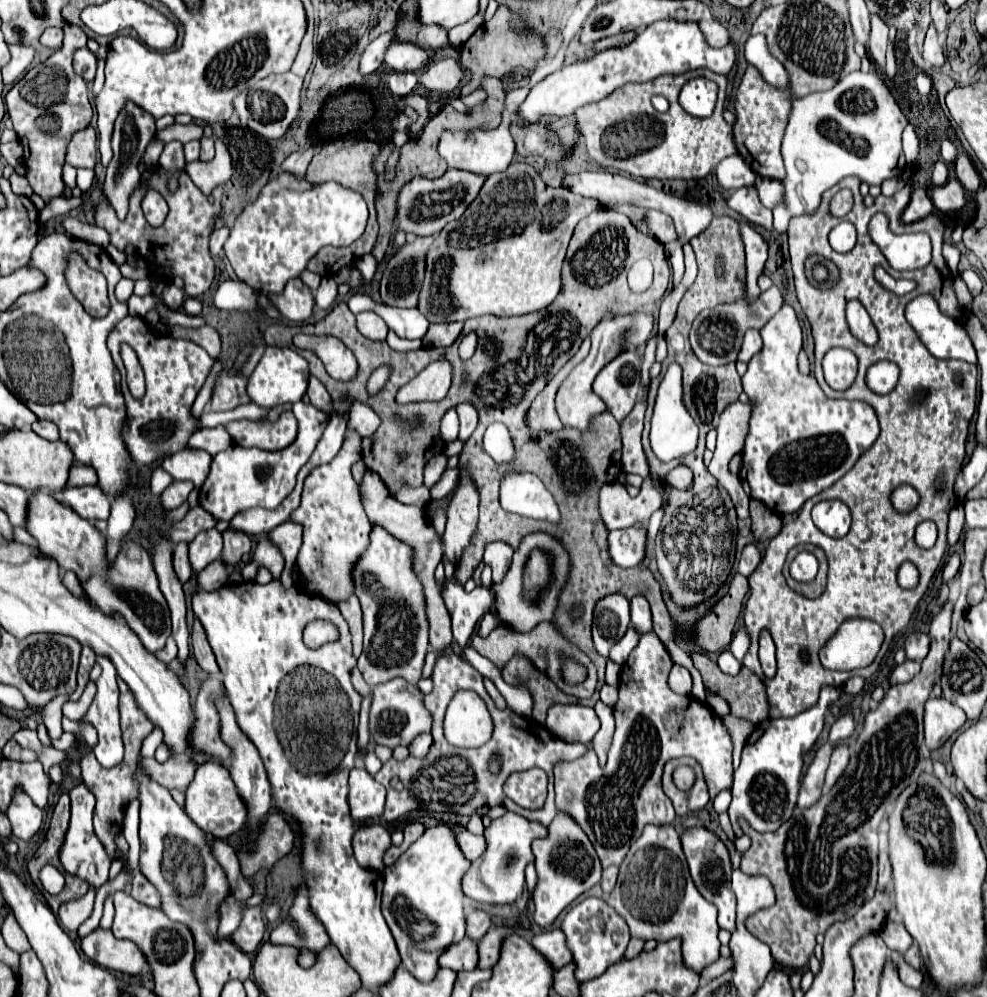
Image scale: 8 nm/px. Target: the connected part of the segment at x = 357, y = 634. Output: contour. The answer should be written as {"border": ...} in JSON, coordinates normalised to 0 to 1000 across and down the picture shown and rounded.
{"border":[[[355,597],[351,603],[338,603],[338,607],[344,611],[349,621],[353,623],[355,635],[357,635],[357,647],[359,647],[359,657],[363,659],[367,653],[367,615],[365,615],[365,605],[359,597]]]}

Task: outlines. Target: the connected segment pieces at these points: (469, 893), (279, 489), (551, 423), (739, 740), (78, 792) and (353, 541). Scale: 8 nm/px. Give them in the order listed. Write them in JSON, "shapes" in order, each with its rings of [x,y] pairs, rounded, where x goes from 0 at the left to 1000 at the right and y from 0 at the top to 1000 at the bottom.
{"shapes":[[[[513,815],[505,821],[501,821],[490,831],[490,840],[494,844],[492,858],[488,858],[488,862],[480,864],[476,874],[468,882],[468,892],[470,892],[472,900],[486,904],[486,906],[507,906],[507,908],[521,906],[523,900],[531,892],[531,872],[541,862],[539,854],[537,854],[537,846],[541,840],[551,840],[551,838],[553,838],[551,827],[547,827],[543,823],[535,823],[523,815]]],[[[302,402],[296,406],[296,414],[302,420],[302,438],[300,442],[286,450],[286,452],[265,452],[265,450],[247,450],[247,448],[233,448],[229,452],[223,452],[215,460],[215,470],[203,488],[203,507],[217,517],[219,523],[233,523],[239,515],[249,513],[253,509],[267,509],[278,511],[286,505],[286,501],[298,490],[300,476],[306,470],[306,466],[314,460],[318,454],[330,426],[332,416],[318,408],[316,404]]],[[[586,354],[575,366],[571,366],[567,370],[567,374],[551,388],[551,392],[541,400],[537,412],[535,412],[535,424],[537,424],[537,434],[539,438],[545,438],[547,432],[563,432],[563,430],[569,430],[569,424],[563,416],[563,410],[561,410],[561,400],[563,400],[563,392],[565,388],[569,386],[569,382],[575,378],[575,374],[580,372],[580,368],[584,364],[588,364],[590,360],[594,358],[594,354]]],[[[736,717],[736,719],[734,719],[734,725],[736,725],[736,729],[738,729],[740,735],[742,735],[742,743],[744,743],[743,769],[746,771],[751,763],[754,743],[756,743],[756,739],[762,735],[764,727],[762,727],[762,725],[756,725],[756,721],[748,721],[748,719],[744,719],[744,717]]],[[[81,785],[79,789],[75,789],[71,793],[71,801],[73,801],[73,821],[71,821],[73,825],[71,825],[71,831],[67,836],[67,846],[63,848],[63,854],[61,854],[61,864],[65,868],[65,874],[87,882],[91,888],[95,888],[99,892],[109,882],[113,862],[107,856],[103,844],[97,840],[95,829],[93,829],[95,797],[93,797],[93,793],[89,791],[87,785]]],[[[351,430],[349,446],[336,464],[320,468],[308,482],[306,505],[294,519],[308,529],[308,545],[302,555],[302,569],[312,585],[306,593],[324,593],[332,601],[351,601],[355,593],[355,569],[363,557],[373,549],[373,535],[377,531],[367,509],[363,488],[355,476],[359,460],[367,458],[367,438],[359,430]]]]}

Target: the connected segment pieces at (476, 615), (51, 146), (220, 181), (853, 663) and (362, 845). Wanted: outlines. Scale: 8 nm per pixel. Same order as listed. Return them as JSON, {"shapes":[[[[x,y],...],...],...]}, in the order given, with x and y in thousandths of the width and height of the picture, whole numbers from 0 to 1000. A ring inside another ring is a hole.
{"shapes":[[[[462,579],[444,585],[450,607],[458,619],[460,641],[470,649],[480,635],[484,621],[496,611],[496,593],[492,589],[472,595]]],[[[67,23],[65,45],[55,55],[51,55],[45,63],[32,67],[26,73],[26,77],[22,77],[6,95],[8,109],[10,111],[16,109],[16,119],[12,119],[12,123],[24,147],[24,165],[28,172],[26,178],[34,194],[41,196],[45,204],[65,196],[67,186],[63,180],[63,168],[65,168],[67,143],[71,141],[71,135],[75,131],[87,129],[93,121],[93,105],[89,99],[87,81],[83,81],[81,75],[77,75],[73,69],[73,57],[79,49],[87,47],[87,41],[89,37],[81,27]],[[39,117],[43,117],[43,121],[36,121]]],[[[219,139],[219,155],[213,163],[205,163],[205,161],[197,161],[197,163],[190,163],[190,176],[195,180],[195,184],[205,190],[211,200],[217,200],[215,198],[215,192],[221,188],[221,186],[229,186],[237,174],[237,165],[235,165],[235,155],[231,151],[231,147]]],[[[857,621],[835,645],[829,659],[835,671],[862,673],[874,670],[890,657],[896,635],[881,621]]],[[[385,825],[367,827],[357,840],[357,852],[361,862],[367,870],[377,874],[385,874],[385,868],[389,870],[387,858],[391,850],[395,850],[395,836]]]]}

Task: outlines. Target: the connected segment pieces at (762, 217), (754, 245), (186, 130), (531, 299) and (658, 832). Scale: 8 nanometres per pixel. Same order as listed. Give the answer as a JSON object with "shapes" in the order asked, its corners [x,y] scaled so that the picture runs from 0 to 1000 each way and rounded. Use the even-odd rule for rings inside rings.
{"shapes":[[[[764,186],[750,188],[742,194],[742,198],[738,200],[738,206],[746,214],[750,214],[758,224],[772,226],[774,230],[782,230],[782,212],[776,210],[766,198],[768,198],[768,192]]],[[[750,222],[750,236],[756,248],[756,286],[758,292],[758,304],[762,304],[770,297],[771,291],[768,288],[768,278],[772,276],[776,258],[778,258],[778,244],[756,224]]],[[[176,123],[174,127],[168,127],[166,131],[160,131],[158,133],[158,139],[170,143],[170,141],[184,141],[184,143],[190,143],[190,141],[197,141],[197,139],[205,139],[205,127],[201,127],[199,123],[193,123],[193,125],[182,125],[182,123]]],[[[517,163],[513,172],[496,176],[472,214],[464,222],[454,224],[448,236],[440,238],[424,310],[436,324],[472,322],[494,314],[519,318],[551,310],[567,294],[567,268],[584,224],[602,212],[626,212],[642,222],[657,220],[657,230],[669,242],[669,226],[665,222],[675,214],[650,210],[640,204],[610,204],[584,196],[573,188],[555,188],[539,165]],[[535,200],[539,200],[537,212]]],[[[681,825],[657,827],[652,831],[650,840],[638,850],[634,862],[630,864],[626,886],[614,906],[634,922],[640,940],[673,946],[689,938],[693,966],[705,976],[729,960],[725,910],[717,906],[701,886],[689,850],[689,840]]]]}

